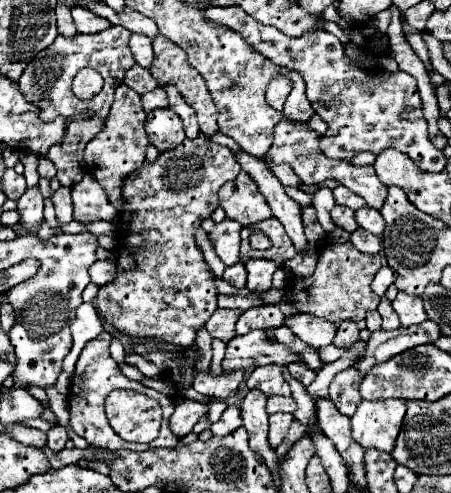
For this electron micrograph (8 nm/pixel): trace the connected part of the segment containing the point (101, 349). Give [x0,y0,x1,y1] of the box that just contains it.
[69,330,147,450]

